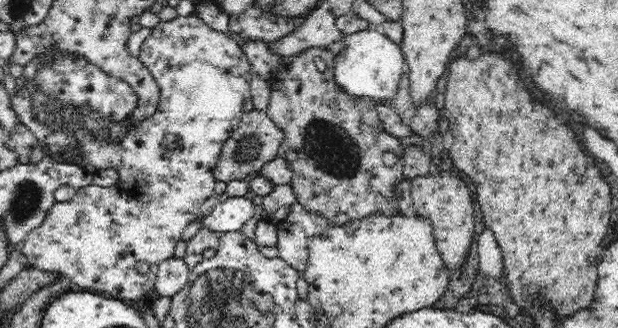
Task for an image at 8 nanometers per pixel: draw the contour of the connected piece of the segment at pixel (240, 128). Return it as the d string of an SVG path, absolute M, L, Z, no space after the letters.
M252 109L243 113L234 132L227 137L222 144L222 150L218 156L218 162L212 170L212 176L216 182L230 182L230 180L242 180L248 174L260 173L265 162L274 160L278 146L283 142L283 132L278 125L268 117L266 110Z

